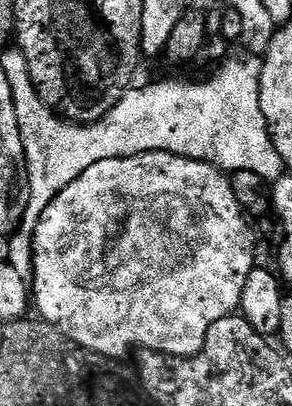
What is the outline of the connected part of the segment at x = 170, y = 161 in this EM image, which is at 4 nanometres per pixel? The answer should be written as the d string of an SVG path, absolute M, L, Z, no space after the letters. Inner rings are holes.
M144 152L127 158L109 158L100 160L88 168L68 188L64 188L44 208L44 216L40 216L40 224L36 224L34 233L34 273L32 275L32 306L40 315L41 321L49 322L63 330L76 344L86 350L102 354L105 358L125 359L125 354L142 348L156 348L171 351L173 355L191 358L204 348L204 340L208 336L208 328L216 324L216 320L231 317L241 307L244 296L244 284L248 276L256 269L254 262L255 231L250 231L251 223L247 215L242 213L240 204L232 192L229 177L210 162L192 160L184 156L176 156L168 152Z

